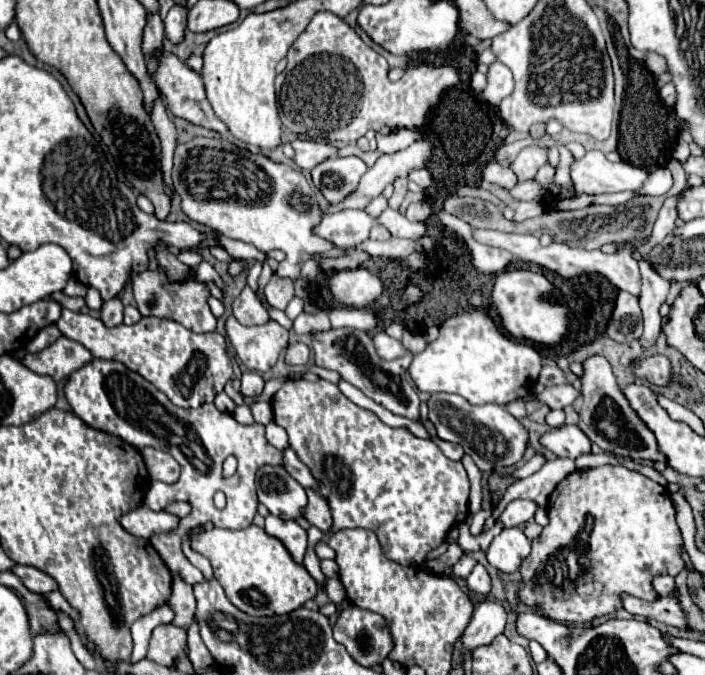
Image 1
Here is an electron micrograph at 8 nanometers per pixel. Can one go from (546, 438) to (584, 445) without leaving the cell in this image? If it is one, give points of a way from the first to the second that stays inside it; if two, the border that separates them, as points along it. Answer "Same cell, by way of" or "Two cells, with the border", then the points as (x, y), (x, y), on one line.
Same cell, by way of (577, 445)

